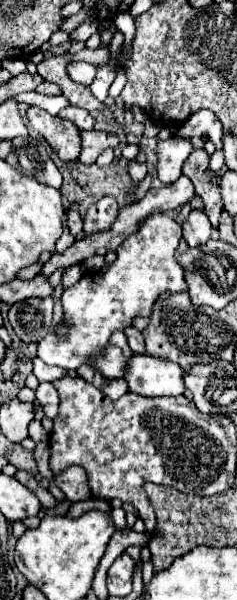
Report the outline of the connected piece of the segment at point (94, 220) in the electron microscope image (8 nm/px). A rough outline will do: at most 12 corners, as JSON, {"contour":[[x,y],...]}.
{"contour":[[102,197],[84,215],[86,237],[110,229],[118,215],[114,197]]}

